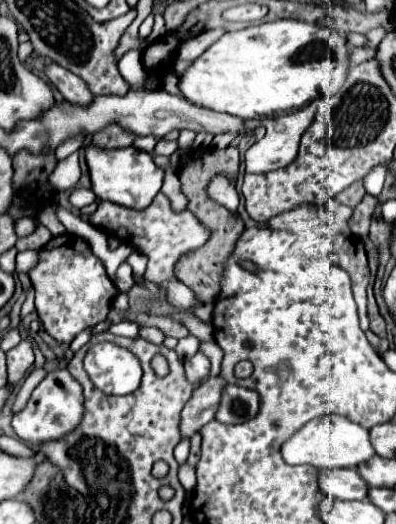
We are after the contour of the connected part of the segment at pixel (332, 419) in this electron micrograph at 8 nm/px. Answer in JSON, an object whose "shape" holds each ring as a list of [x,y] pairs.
{"shape":[[[327,414],[315,418],[301,426],[289,440],[281,446],[281,456],[287,464],[309,464],[315,468],[355,468],[361,462],[367,462],[375,456],[373,446],[369,442],[369,432],[349,418],[341,418],[337,414]]]}

